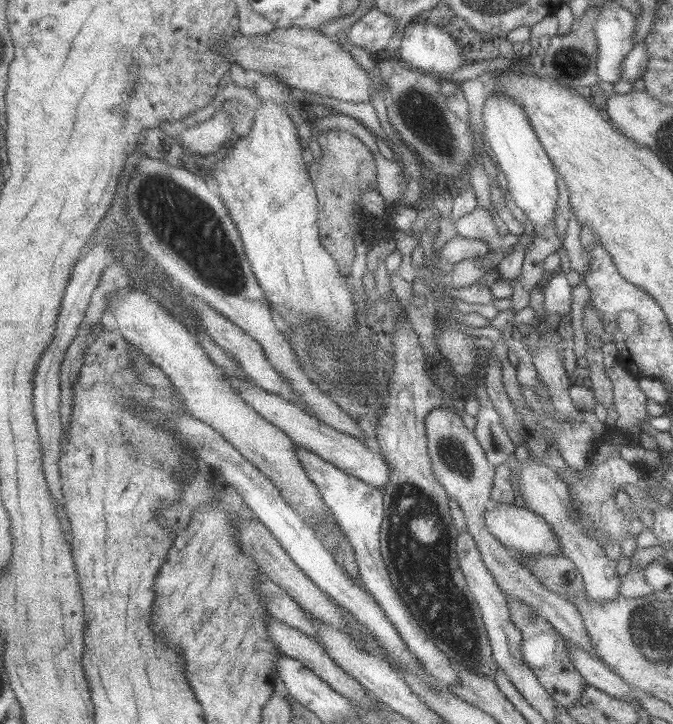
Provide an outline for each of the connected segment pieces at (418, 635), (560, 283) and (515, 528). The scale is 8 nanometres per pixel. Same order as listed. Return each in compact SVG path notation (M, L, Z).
M296 446L295 452L300 458L303 470L307 473L307 477L315 482L323 501L327 502L327 507L333 511L335 519L339 521L339 525L346 533L346 537L350 540L351 546L355 550L357 564L362 572L362 580L376 600L376 603L386 613L387 620L394 626L395 631L402 637L403 644L407 650L418 660L422 669L434 678L444 689L449 689L452 684L458 682L458 676L455 669L451 666L449 659L437 648L432 640L421 630L407 605L401 600L399 594L391 581L383 563L381 553L379 553L379 528L383 517L383 500L378 488L371 487L359 478L351 476L343 472L338 466L332 462L325 460L322 456L315 454L313 451Z
M557 273L547 282L547 285L542 288L543 293L543 314L540 315L540 320L547 313L557 313L566 315L570 312L571 304L571 286L570 282L564 273Z
M505 501L496 504L496 508L491 511L485 510L483 513L483 526L487 528L498 542L509 550L513 550L522 556L552 556L556 555L557 540L555 533L549 527L549 524L543 520L543 517L533 514L520 505L507 505Z

